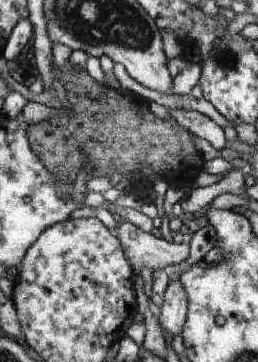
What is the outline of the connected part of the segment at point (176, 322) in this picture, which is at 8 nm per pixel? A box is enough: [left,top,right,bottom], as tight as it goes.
[158,279,189,336]

